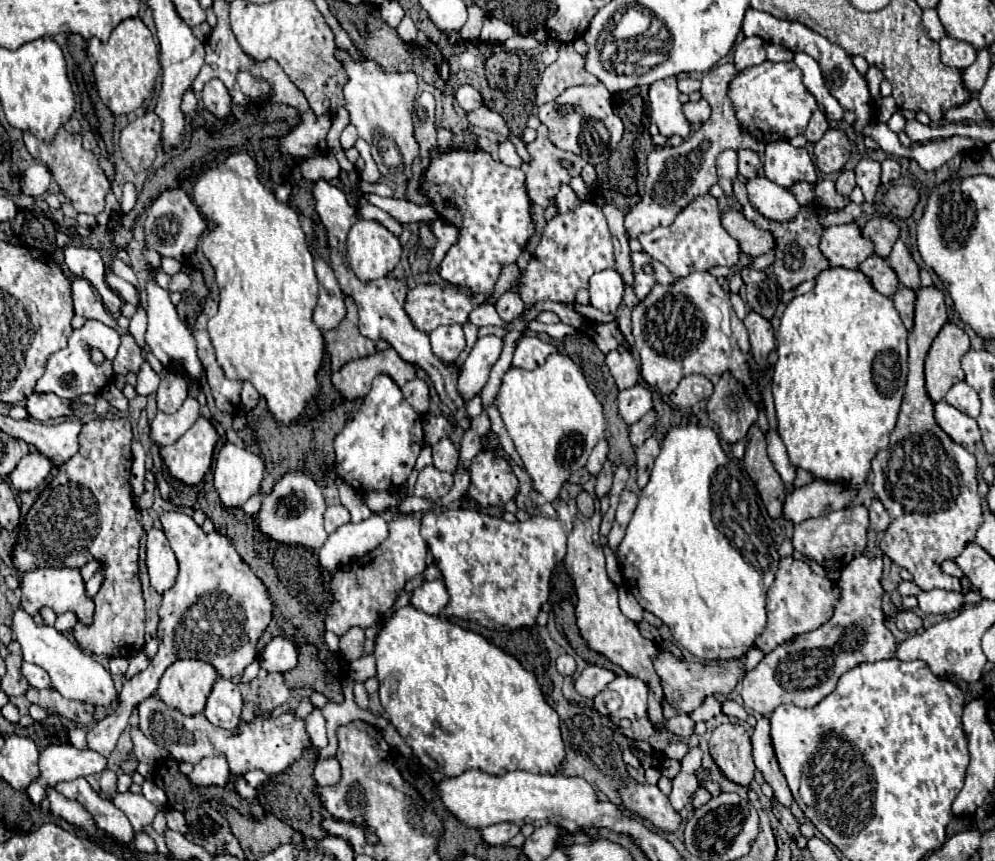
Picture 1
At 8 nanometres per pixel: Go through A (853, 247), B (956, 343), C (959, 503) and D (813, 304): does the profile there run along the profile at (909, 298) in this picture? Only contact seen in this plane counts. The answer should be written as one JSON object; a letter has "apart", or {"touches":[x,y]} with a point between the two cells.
{"A":"apart","B":"apart","C":{"touches":[914,311]},"D":{"touches":[899,315]}}

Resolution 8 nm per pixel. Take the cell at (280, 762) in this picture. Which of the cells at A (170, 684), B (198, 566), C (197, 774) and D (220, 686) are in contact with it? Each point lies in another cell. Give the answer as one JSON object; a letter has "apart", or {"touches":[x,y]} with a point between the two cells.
{"A":{"touches":[176,708]},"B":{"touches":[145,698]},"C":{"touches":[217,756]},"D":{"touches":[220,726]}}

